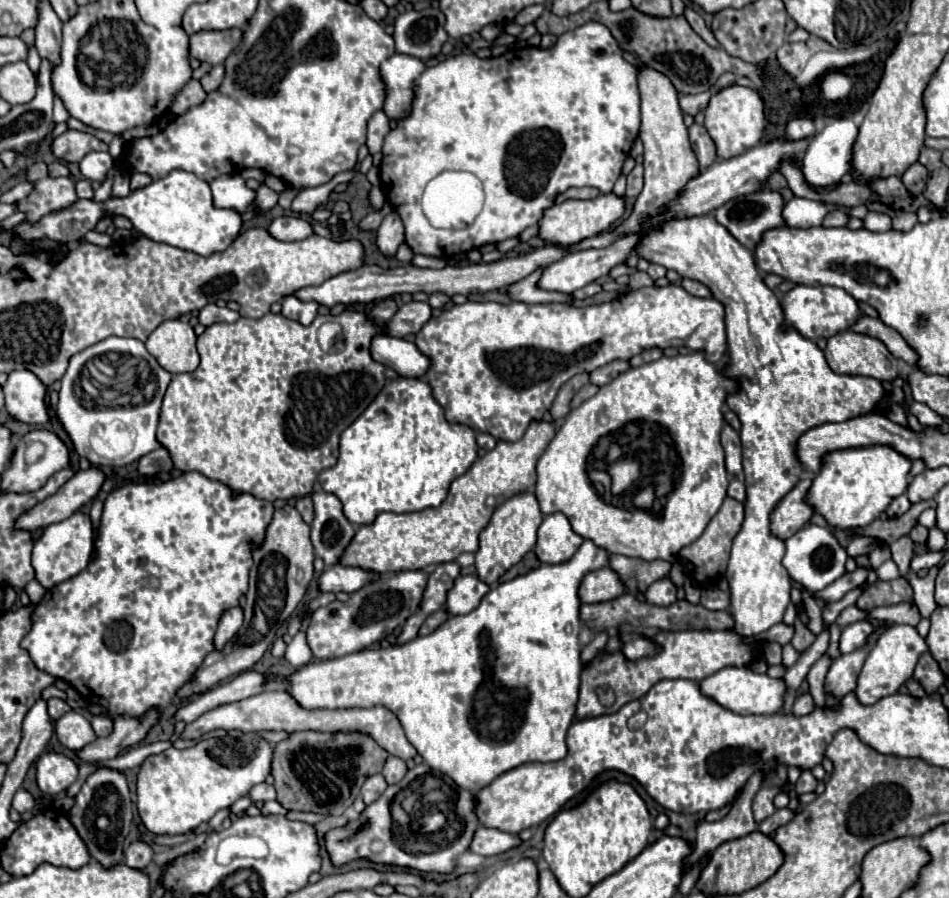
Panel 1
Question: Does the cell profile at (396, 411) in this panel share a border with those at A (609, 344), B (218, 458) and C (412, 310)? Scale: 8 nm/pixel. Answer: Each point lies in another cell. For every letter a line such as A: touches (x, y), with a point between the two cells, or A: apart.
A: touches (458, 423)
B: touches (346, 428)
C: apart

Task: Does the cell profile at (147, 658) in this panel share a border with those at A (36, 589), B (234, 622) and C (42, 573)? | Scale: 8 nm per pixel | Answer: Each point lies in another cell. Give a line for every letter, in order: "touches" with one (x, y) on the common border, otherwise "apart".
A: touches (41, 598)
B: touches (217, 624)
C: touches (70, 577)

